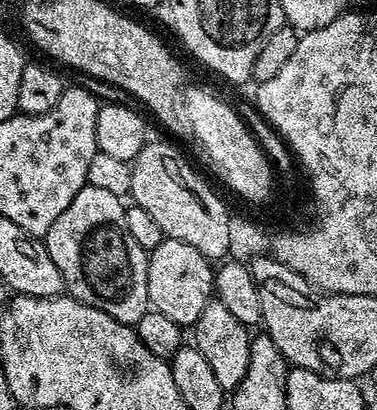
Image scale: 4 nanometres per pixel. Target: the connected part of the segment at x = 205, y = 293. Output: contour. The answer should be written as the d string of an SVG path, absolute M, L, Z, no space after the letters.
M165 238L158 248L154 248L148 256L148 300L151 309L162 312L169 320L174 320L181 328L195 327L202 308L214 298L214 266L209 259L198 252L198 248L190 248L190 244L182 244L182 240Z

